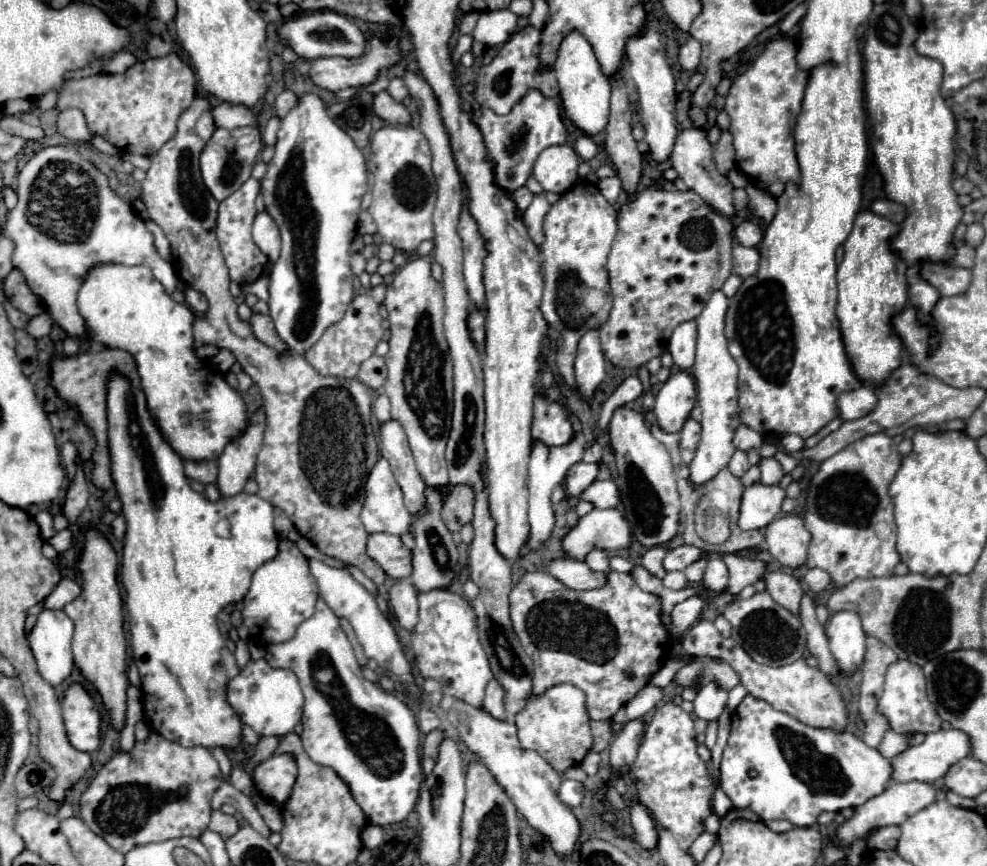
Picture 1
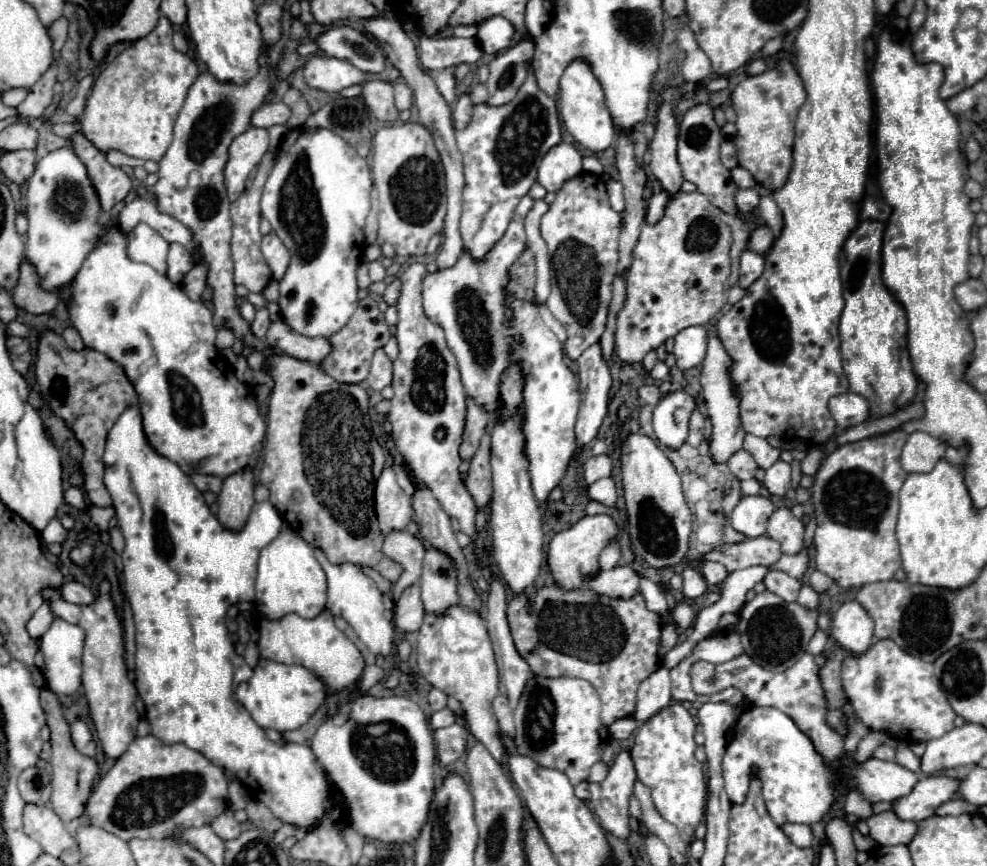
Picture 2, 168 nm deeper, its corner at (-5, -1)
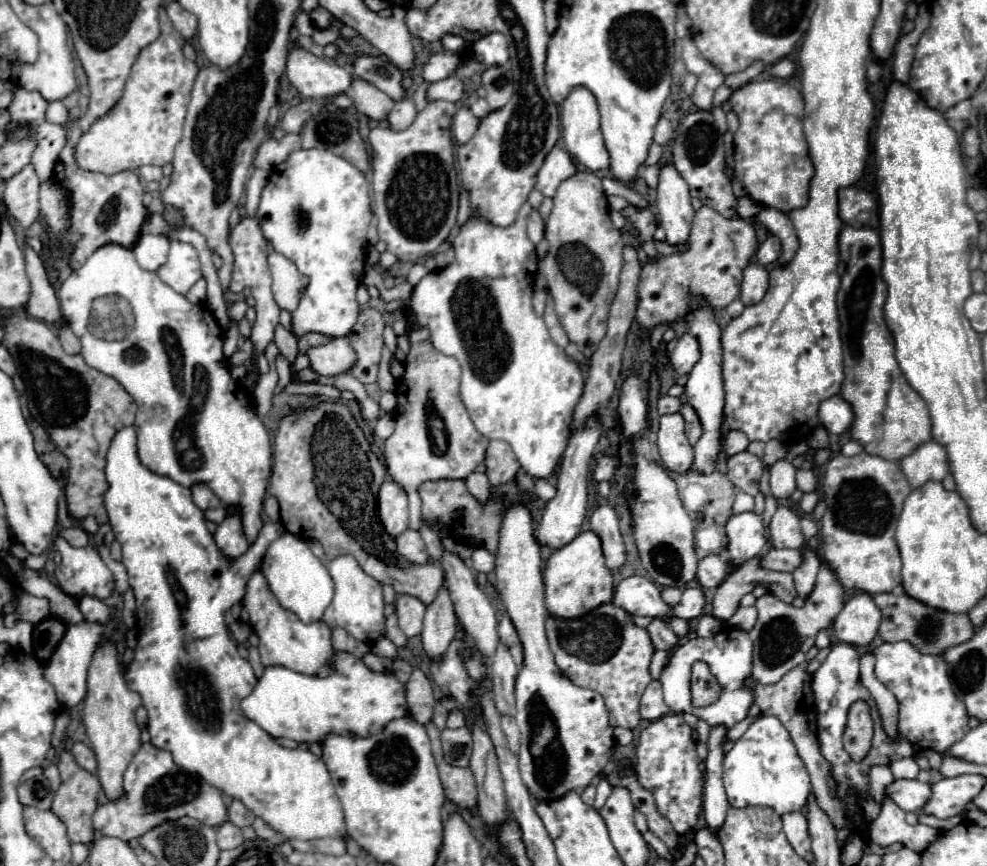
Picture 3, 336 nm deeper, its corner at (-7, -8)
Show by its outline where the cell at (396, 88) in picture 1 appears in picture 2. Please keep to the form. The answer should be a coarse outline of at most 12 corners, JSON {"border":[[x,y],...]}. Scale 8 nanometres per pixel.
{"border":[[395,84],[395,106],[399,112],[413,106],[407,84]]}

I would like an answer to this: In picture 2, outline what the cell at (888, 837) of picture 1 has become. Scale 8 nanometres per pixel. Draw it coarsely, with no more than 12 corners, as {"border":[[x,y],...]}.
{"border":[[893,810],[867,818],[869,836],[881,846],[909,844],[915,824]]}

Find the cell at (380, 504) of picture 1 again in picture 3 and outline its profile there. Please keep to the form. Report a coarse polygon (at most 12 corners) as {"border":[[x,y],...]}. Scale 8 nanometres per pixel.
{"border":[[395,481],[379,489],[379,517],[397,537],[407,529],[407,493]]}

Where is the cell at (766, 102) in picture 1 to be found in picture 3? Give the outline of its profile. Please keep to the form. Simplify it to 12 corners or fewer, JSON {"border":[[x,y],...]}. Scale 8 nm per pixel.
{"border":[[751,81],[739,117],[735,177],[761,205],[805,207],[813,165],[803,97]]}

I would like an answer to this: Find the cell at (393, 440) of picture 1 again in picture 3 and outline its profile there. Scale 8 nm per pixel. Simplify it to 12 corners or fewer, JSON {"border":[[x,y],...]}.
{"border":[[443,549],[461,627],[489,659],[499,641],[497,619],[469,565]]}

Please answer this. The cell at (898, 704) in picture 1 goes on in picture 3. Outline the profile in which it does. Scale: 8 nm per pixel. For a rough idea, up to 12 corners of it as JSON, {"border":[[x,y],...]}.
{"border":[[873,649],[899,703],[899,735],[947,751],[967,733],[943,657]]}

